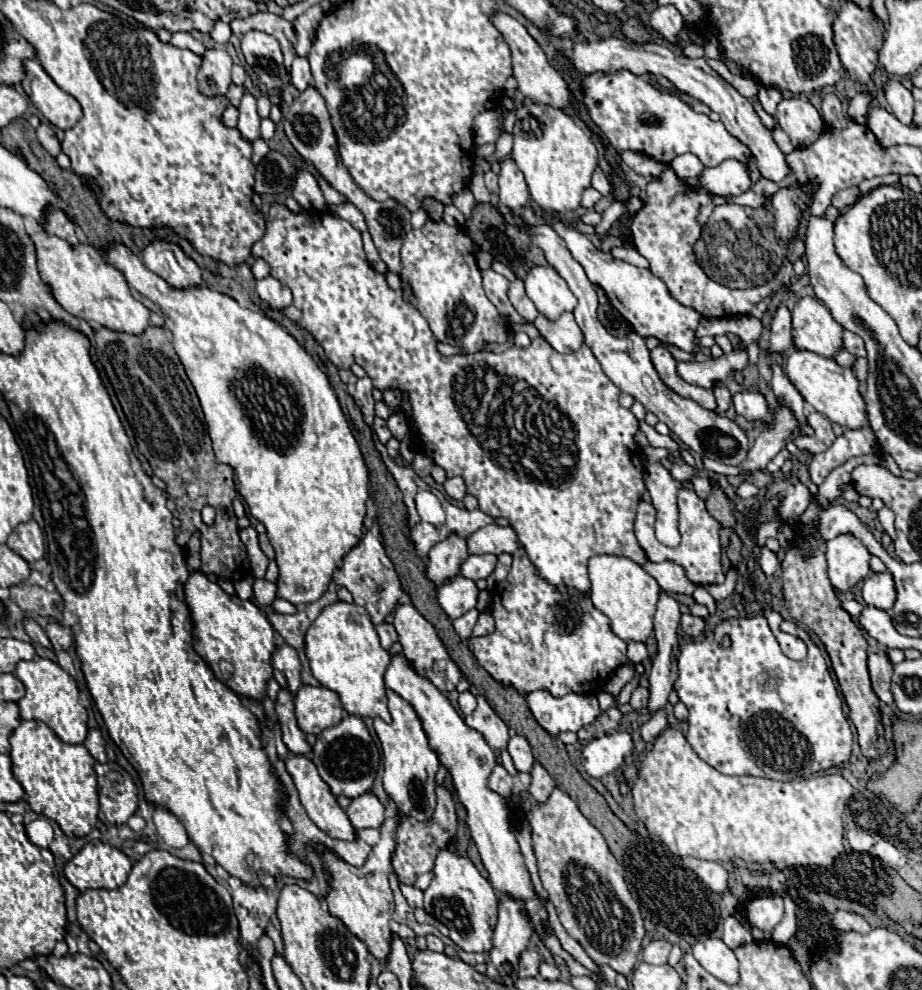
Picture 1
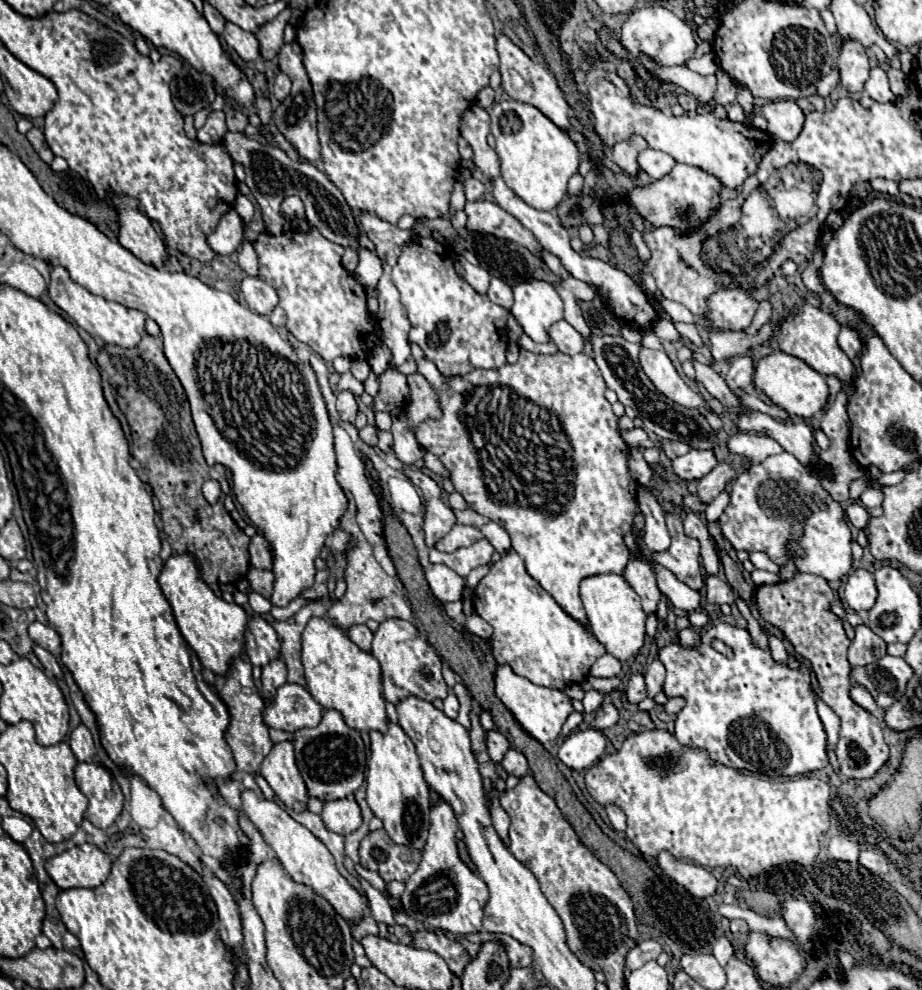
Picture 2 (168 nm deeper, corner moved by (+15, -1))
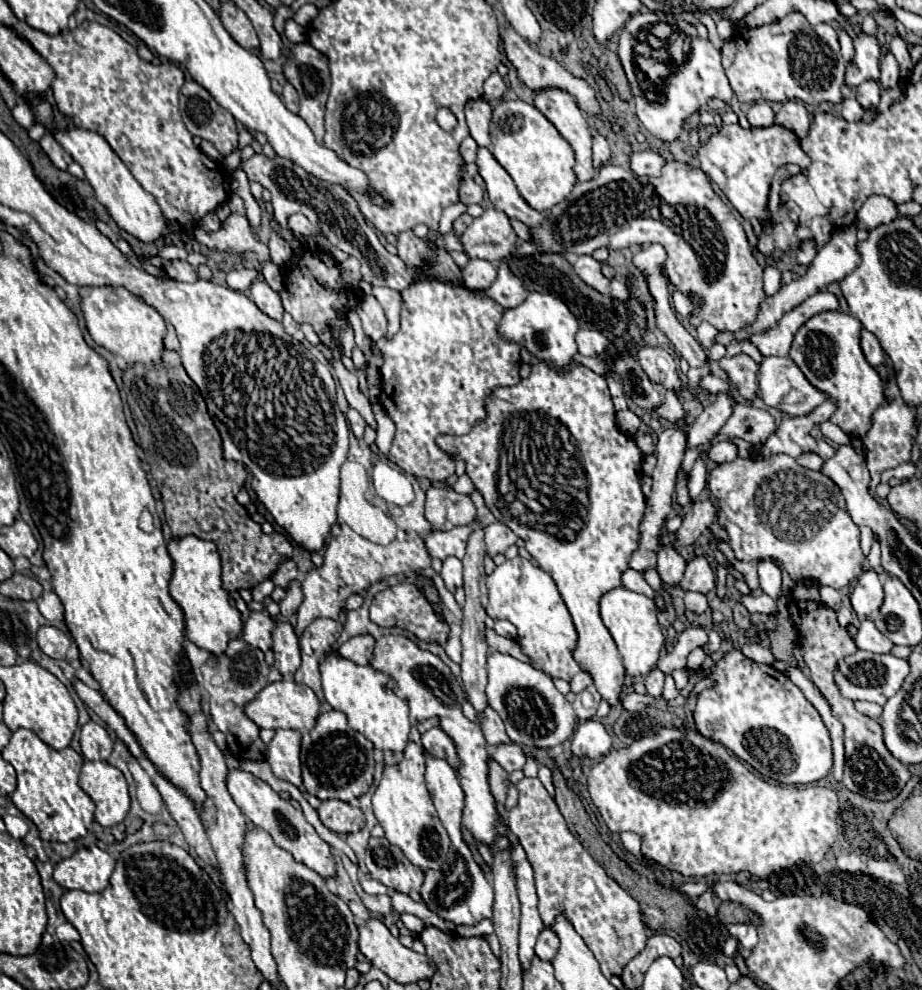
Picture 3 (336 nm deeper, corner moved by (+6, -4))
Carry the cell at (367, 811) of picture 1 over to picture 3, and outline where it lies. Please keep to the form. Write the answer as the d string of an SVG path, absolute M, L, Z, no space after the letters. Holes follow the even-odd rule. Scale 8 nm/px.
M329 799L323 801L317 809L319 819L333 833L357 833L365 825L365 815L361 815L359 807L351 807L345 801Z

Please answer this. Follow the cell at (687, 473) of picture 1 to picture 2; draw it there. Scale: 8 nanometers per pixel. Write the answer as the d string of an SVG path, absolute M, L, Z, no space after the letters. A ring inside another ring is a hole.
M690 450L684 456L672 460L672 470L684 480L698 480L706 476L718 464L712 450Z

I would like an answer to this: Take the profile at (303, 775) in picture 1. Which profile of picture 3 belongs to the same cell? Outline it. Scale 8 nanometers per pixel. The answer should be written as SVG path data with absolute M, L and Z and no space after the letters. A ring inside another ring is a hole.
M277 729L273 741L269 743L267 763L277 779L293 783L297 789L303 791L301 779L301 733L289 729Z

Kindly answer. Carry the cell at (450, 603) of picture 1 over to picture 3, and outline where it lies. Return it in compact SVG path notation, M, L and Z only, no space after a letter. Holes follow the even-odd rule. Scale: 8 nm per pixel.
M447 557L443 561L443 569L439 575L451 593L455 593L459 587L463 587L463 563L457 557Z

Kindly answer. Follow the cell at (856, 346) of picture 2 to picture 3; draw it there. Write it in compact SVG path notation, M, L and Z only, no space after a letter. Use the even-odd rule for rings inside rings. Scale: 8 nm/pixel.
M867 329L861 331L861 349L863 349L863 355L865 355L869 365L877 367L877 365L883 363L883 359L885 359L883 357L883 349L881 349L877 337L873 333L869 333Z

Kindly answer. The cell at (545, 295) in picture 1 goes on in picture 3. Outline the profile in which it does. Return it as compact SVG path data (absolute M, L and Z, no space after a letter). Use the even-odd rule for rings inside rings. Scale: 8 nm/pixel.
M533 291L519 307L507 309L501 319L499 331L501 335L505 335L505 339L527 347L539 361L551 361L557 367L569 365L573 361L573 355L577 353L577 345L573 339L577 331L577 319L561 299L549 293Z

